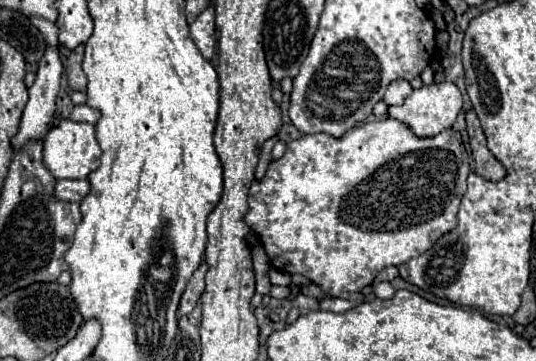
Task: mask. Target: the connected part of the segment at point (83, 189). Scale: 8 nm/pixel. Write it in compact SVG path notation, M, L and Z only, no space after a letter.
M57 180L55 196L67 202L81 202L89 194L91 186L87 180Z

